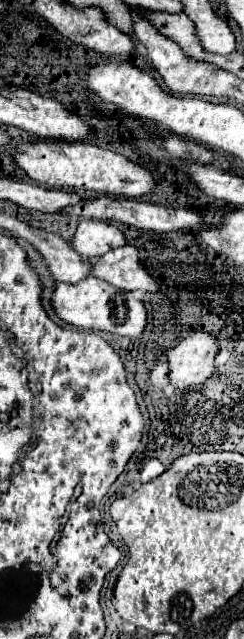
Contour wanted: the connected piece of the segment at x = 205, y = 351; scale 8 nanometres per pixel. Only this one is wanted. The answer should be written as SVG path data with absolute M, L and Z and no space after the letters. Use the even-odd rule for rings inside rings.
M194 331L182 339L170 353L170 381L176 389L188 389L196 379L202 379L202 367L212 369L220 349L220 339L208 331ZM174 369L174 371L172 371ZM172 375L176 379L172 379Z

